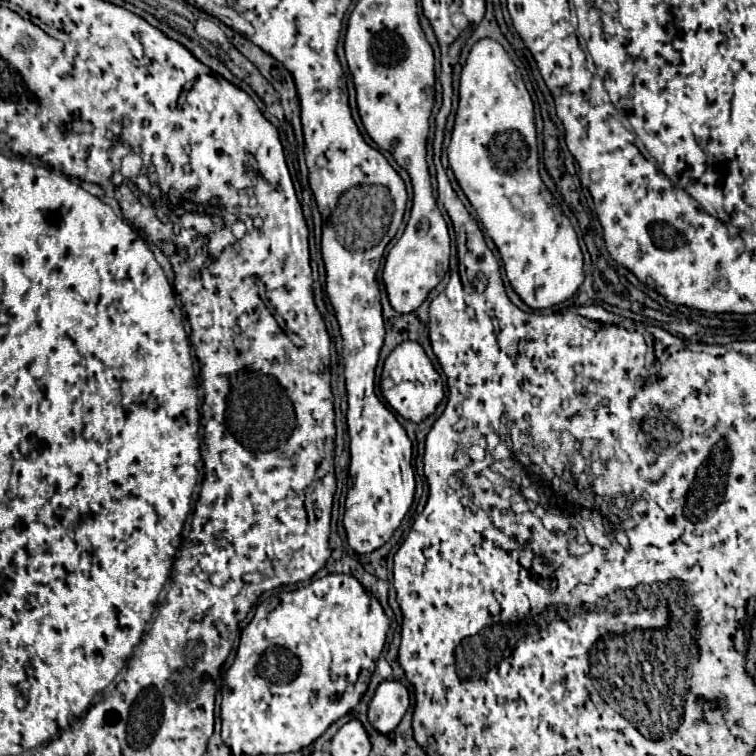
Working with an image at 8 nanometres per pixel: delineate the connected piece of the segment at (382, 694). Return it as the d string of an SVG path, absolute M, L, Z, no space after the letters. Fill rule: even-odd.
M381 681L369 703L369 721L379 733L391 733L409 709L409 693L399 681Z

